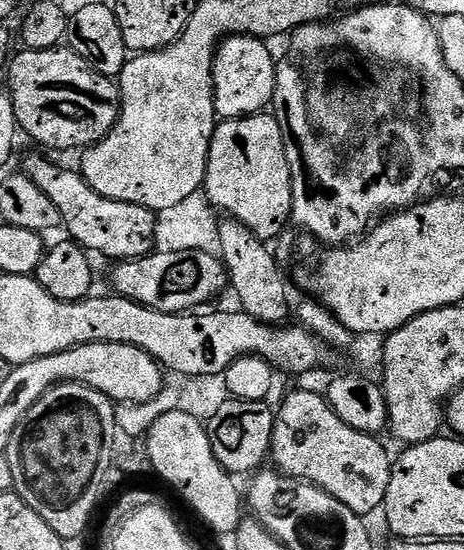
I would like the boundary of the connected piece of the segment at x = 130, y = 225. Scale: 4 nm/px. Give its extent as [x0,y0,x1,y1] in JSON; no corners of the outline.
[21,155,156,261]

